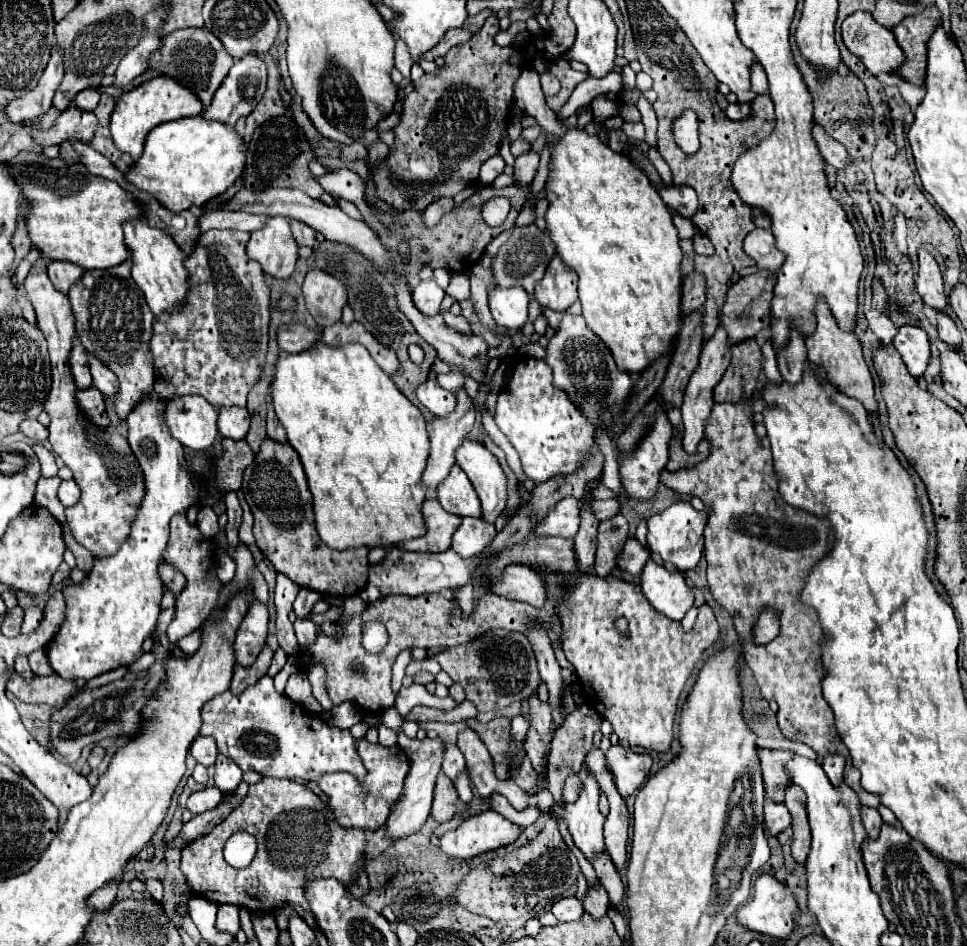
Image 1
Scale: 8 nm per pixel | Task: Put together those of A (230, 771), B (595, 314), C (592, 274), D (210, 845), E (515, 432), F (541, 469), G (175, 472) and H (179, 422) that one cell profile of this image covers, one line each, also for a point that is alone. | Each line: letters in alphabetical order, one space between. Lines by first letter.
A
B C
D
E F
G
H

